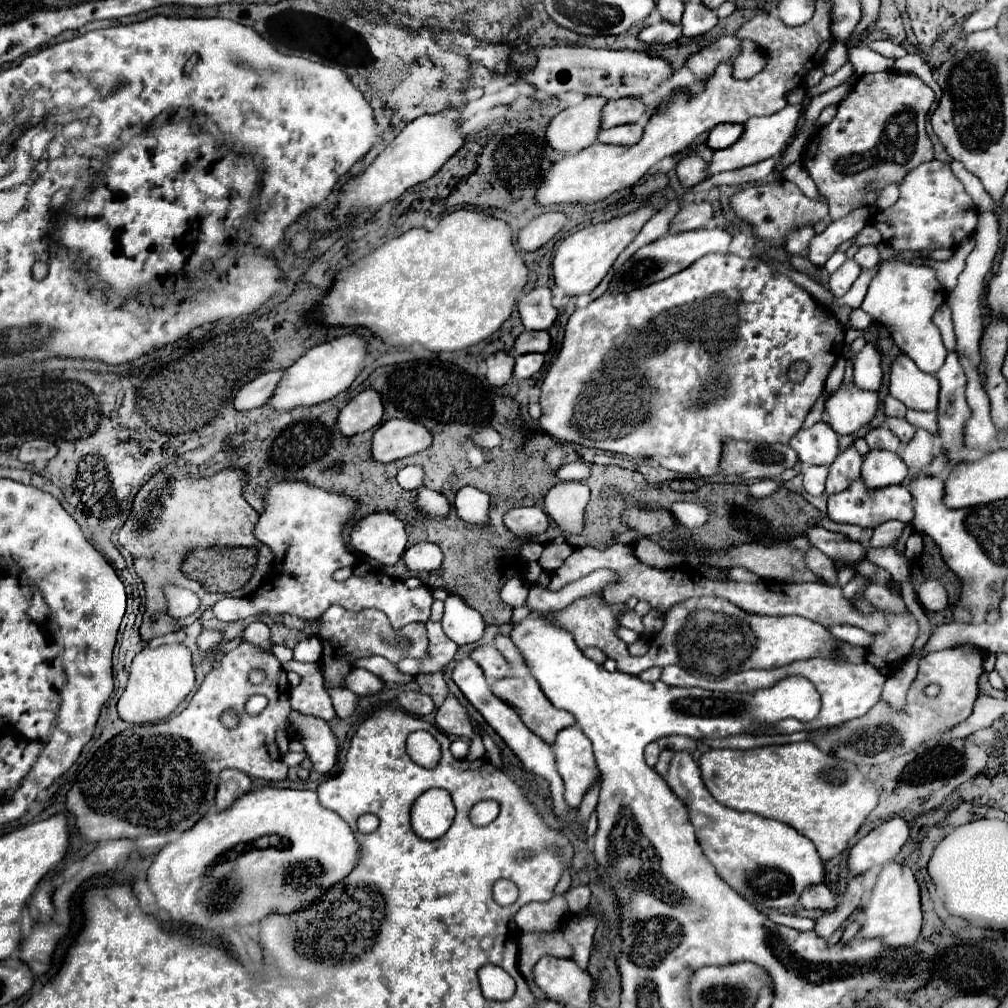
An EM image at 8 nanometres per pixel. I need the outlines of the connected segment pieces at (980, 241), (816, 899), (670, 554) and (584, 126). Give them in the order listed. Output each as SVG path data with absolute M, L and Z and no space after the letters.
M988 211L978 213L978 225L976 225L976 245L972 249L972 253L966 259L966 267L958 277L958 285L954 287L954 291L948 293L948 305L952 309L952 319L954 319L954 333L956 333L956 349L968 357L972 363L976 364L976 368L980 365L980 339L982 339L982 331L984 331L984 319L982 319L982 293L984 293L984 285L986 285L986 275L992 271L994 261L996 261L996 253L1000 249L1000 235L998 235L998 223L996 217Z
M814 885L814 887L806 887L806 891L802 893L800 905L804 909L822 909L822 911L834 911L838 905L838 895L834 895L826 885Z
M640 537L636 547L634 547L634 555L650 565L650 567L658 567L658 569L670 569L682 563L682 555L678 551L664 551L658 543L650 541L648 537Z
M586 97L582 103L560 111L546 129L546 141L552 149L562 153L562 161L568 155L580 153L594 143L598 135L598 115L608 99Z

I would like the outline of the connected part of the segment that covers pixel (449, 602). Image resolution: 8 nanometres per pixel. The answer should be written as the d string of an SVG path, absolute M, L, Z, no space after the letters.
M448 595L444 601L444 617L440 623L444 633L456 645L476 643L486 627L486 623L482 623L482 615L478 615L478 611L466 605L458 595Z

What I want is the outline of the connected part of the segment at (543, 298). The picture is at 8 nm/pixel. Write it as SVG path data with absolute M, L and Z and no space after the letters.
M536 287L526 293L520 303L520 319L526 329L548 329L556 319L556 309L552 307L552 291L550 287Z

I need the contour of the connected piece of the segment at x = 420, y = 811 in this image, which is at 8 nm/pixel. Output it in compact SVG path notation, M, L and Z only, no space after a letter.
M430 789L412 805L412 829L422 839L438 839L454 821L454 803L448 791Z

